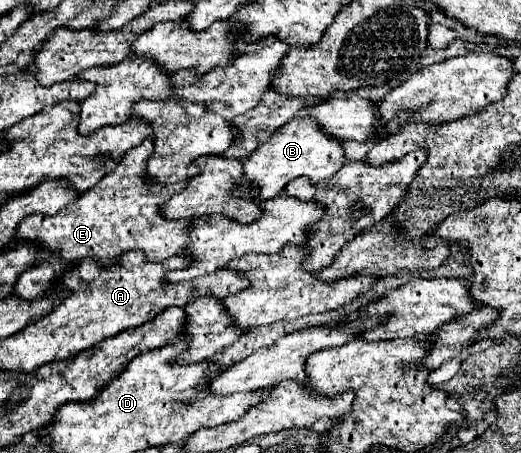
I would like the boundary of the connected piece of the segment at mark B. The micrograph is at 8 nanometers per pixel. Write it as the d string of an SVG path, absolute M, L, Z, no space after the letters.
M294 117L288 125L282 125L266 143L254 149L242 163L242 179L240 185L232 191L236 197L250 197L250 189L256 187L258 199L266 201L276 197L290 179L308 177L310 183L320 183L332 177L336 171L342 169L344 163L344 149L338 139L328 139L322 135L308 117Z

